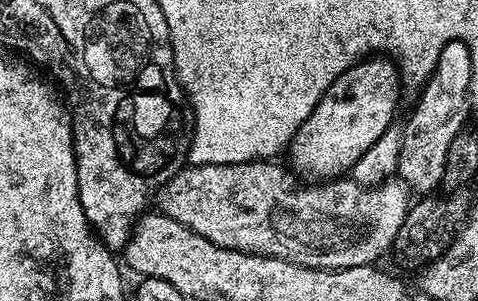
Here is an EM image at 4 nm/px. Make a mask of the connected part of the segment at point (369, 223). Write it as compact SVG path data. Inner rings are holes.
M252 161L203 163L199 167L188 165L159 191L158 210L173 221L181 221L181 225L193 229L193 233L201 233L201 237L205 237L205 241L213 241L213 245L273 257L302 267L318 267L324 271L375 265L386 251L388 254L394 248L397 229L401 229L401 221L405 221L409 206L409 188L398 178L389 178L376 187L363 187L350 177L315 185L319 187L302 187L298 183L300 180L286 166L278 167L277 164L275 161Z

